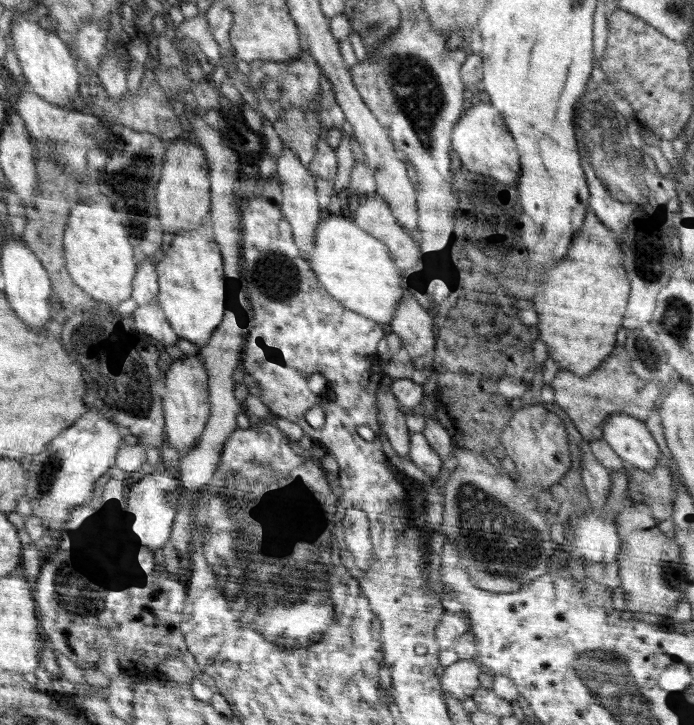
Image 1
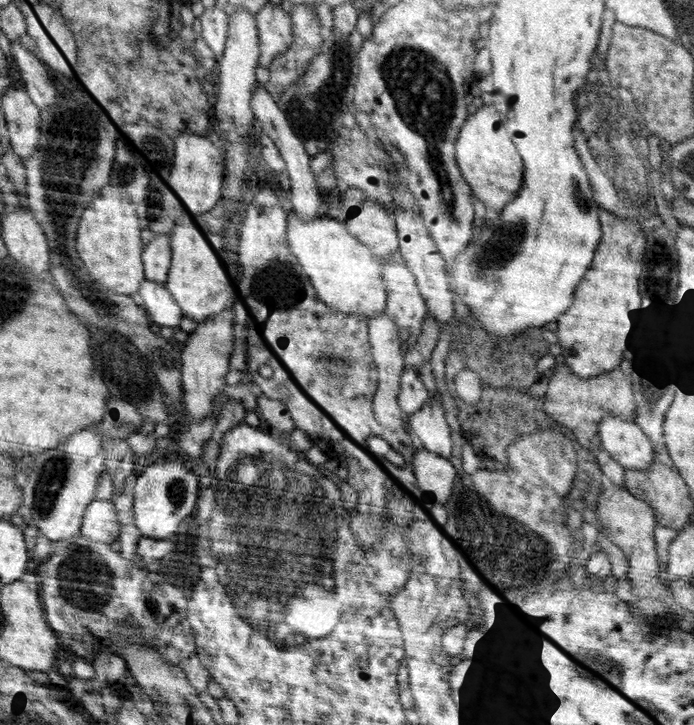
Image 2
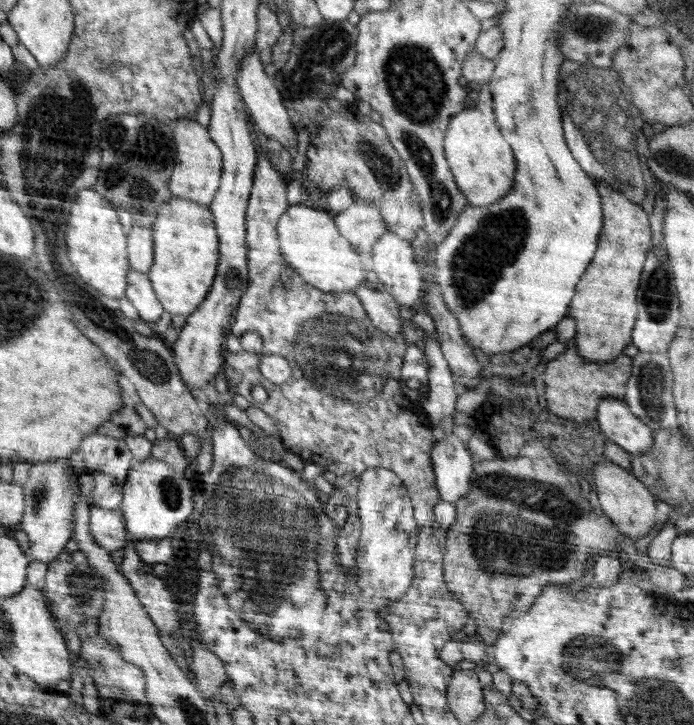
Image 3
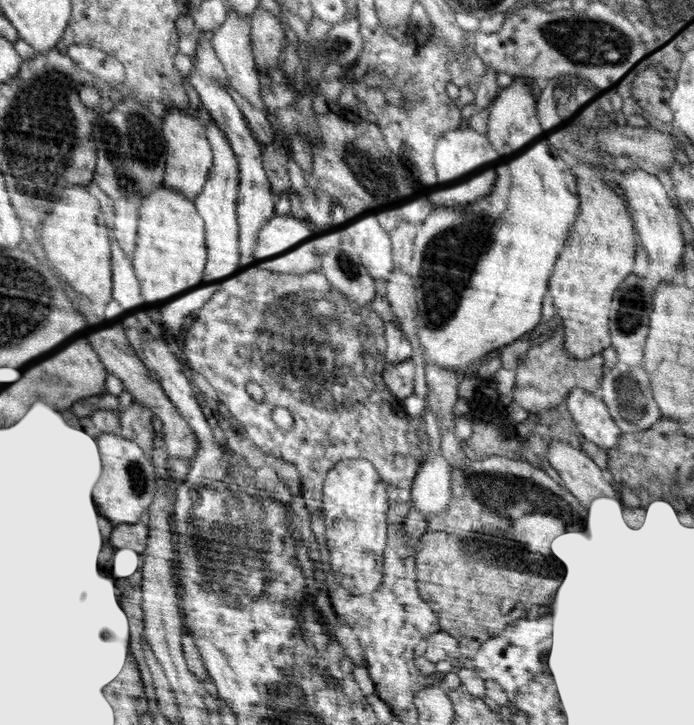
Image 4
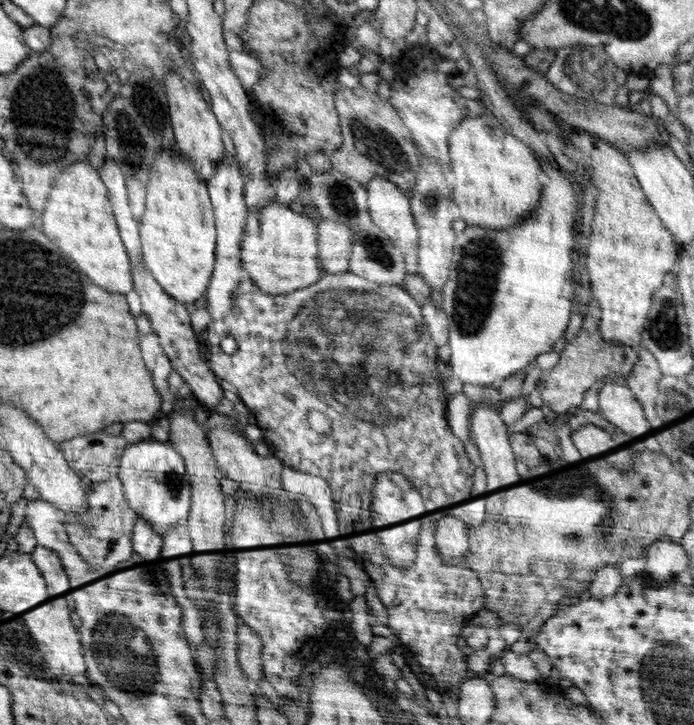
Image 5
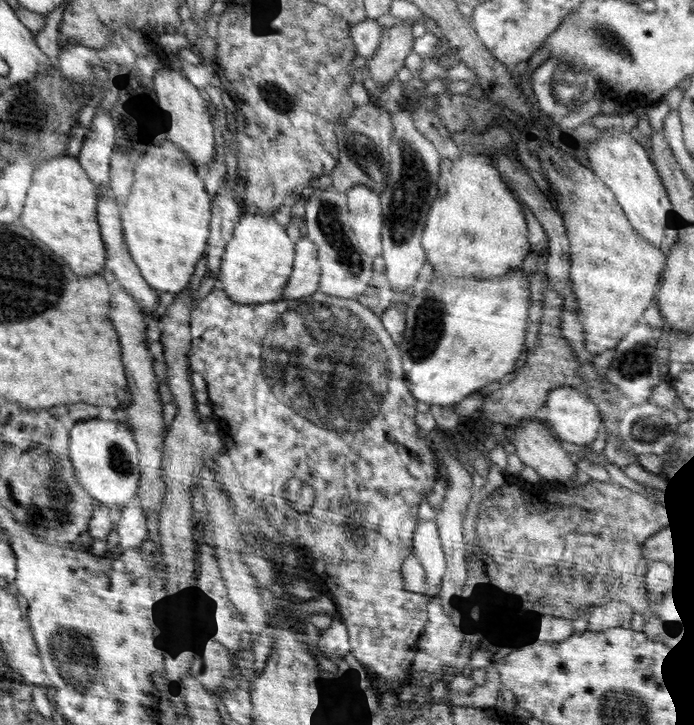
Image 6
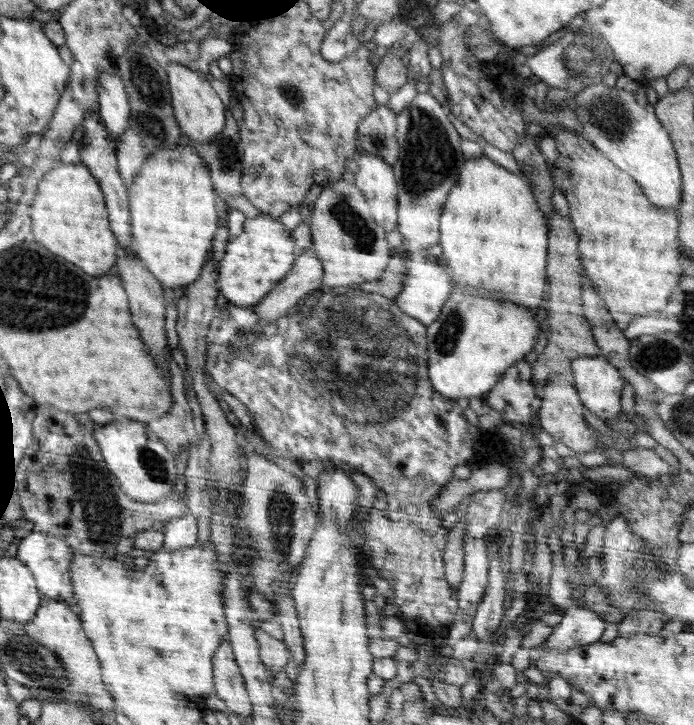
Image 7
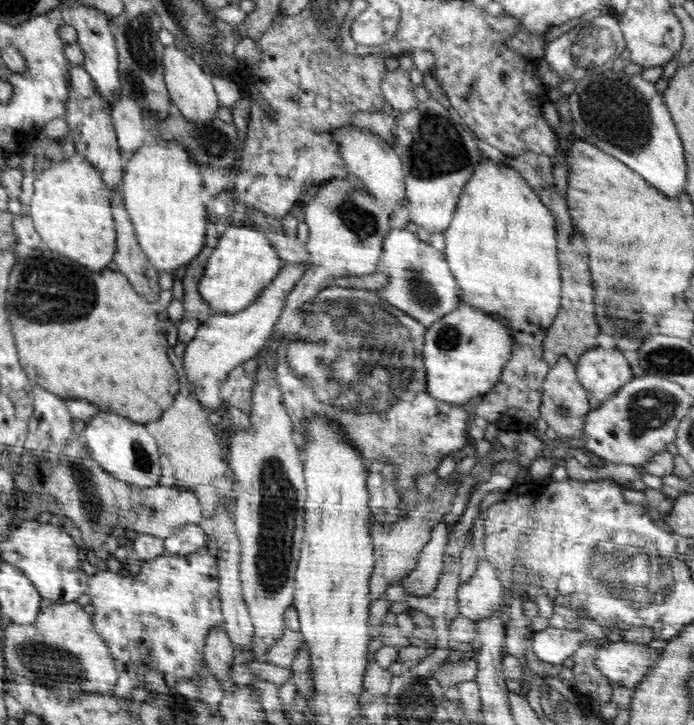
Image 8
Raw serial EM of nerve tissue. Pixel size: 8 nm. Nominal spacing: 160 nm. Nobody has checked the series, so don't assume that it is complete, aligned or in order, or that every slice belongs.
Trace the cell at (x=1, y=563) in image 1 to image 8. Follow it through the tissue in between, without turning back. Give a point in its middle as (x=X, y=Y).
(x=19, y=598)

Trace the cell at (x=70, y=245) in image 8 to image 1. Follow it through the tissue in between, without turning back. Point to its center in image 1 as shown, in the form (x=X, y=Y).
(x=98, y=254)

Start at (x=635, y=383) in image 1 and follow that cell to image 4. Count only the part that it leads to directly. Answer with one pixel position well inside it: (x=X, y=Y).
(x=547, y=377)

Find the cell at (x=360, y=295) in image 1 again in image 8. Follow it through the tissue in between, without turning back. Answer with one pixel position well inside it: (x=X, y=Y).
(x=243, y=262)

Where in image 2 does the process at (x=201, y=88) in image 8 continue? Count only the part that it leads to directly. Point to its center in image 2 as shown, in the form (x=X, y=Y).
(x=196, y=185)

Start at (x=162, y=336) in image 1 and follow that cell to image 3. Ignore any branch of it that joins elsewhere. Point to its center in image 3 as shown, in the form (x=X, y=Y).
(x=140, y=292)

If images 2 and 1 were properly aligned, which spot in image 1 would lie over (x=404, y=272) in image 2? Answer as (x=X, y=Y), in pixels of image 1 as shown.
(x=401, y=266)

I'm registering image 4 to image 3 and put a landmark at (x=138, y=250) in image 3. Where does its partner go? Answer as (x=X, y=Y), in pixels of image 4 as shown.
(x=126, y=255)

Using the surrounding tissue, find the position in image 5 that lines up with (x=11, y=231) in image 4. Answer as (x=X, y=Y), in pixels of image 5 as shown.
(x=26, y=223)

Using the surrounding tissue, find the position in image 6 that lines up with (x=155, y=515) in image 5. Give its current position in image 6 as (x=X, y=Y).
(x=101, y=501)

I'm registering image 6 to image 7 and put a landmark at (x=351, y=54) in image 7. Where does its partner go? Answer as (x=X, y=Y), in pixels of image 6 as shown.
(x=342, y=62)

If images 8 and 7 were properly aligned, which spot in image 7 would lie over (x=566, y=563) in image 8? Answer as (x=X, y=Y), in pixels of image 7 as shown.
(x=562, y=569)

